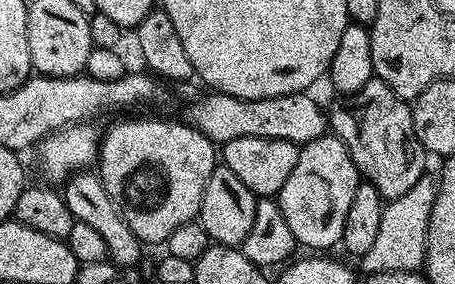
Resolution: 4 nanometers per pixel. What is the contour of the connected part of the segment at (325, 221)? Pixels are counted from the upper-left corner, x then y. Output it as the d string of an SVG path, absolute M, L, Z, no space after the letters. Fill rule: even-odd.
M326 134L315 138L310 144L300 145L299 162L295 170L283 182L275 199L295 234L298 245L309 250L333 250L341 242L343 222L347 222L347 210L351 210L351 198L359 183L357 168L349 157L347 146L338 136Z

